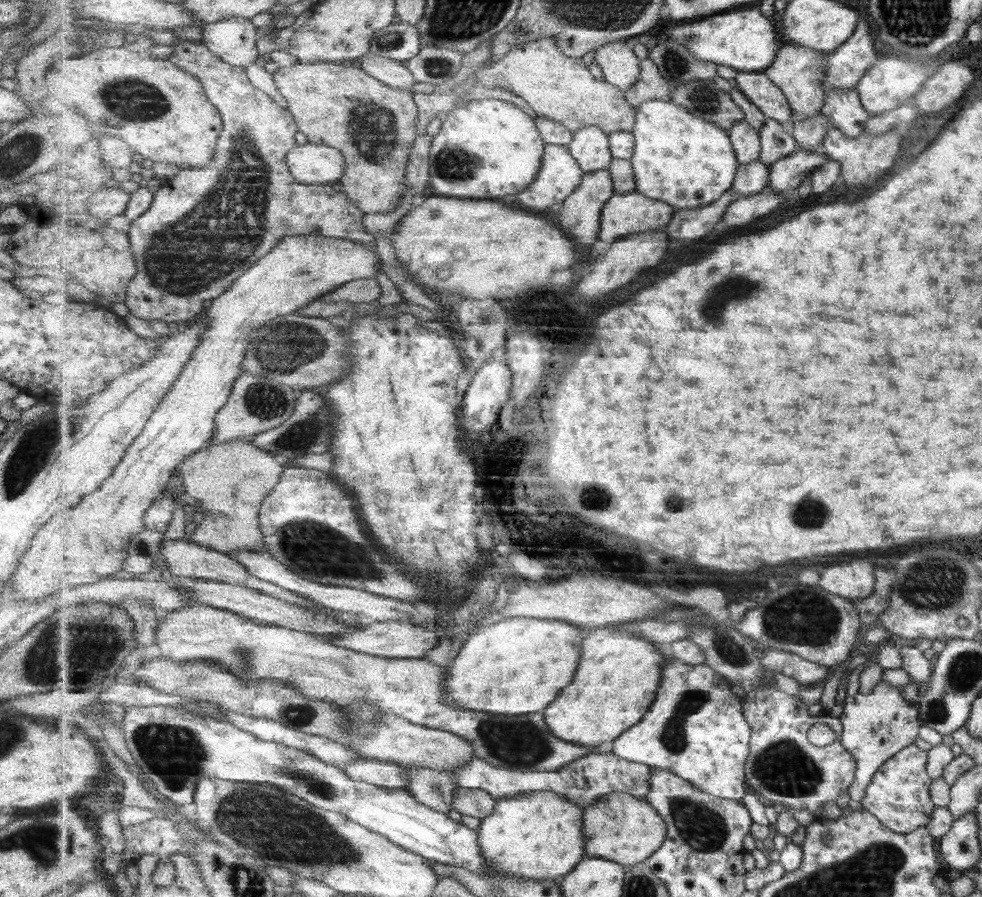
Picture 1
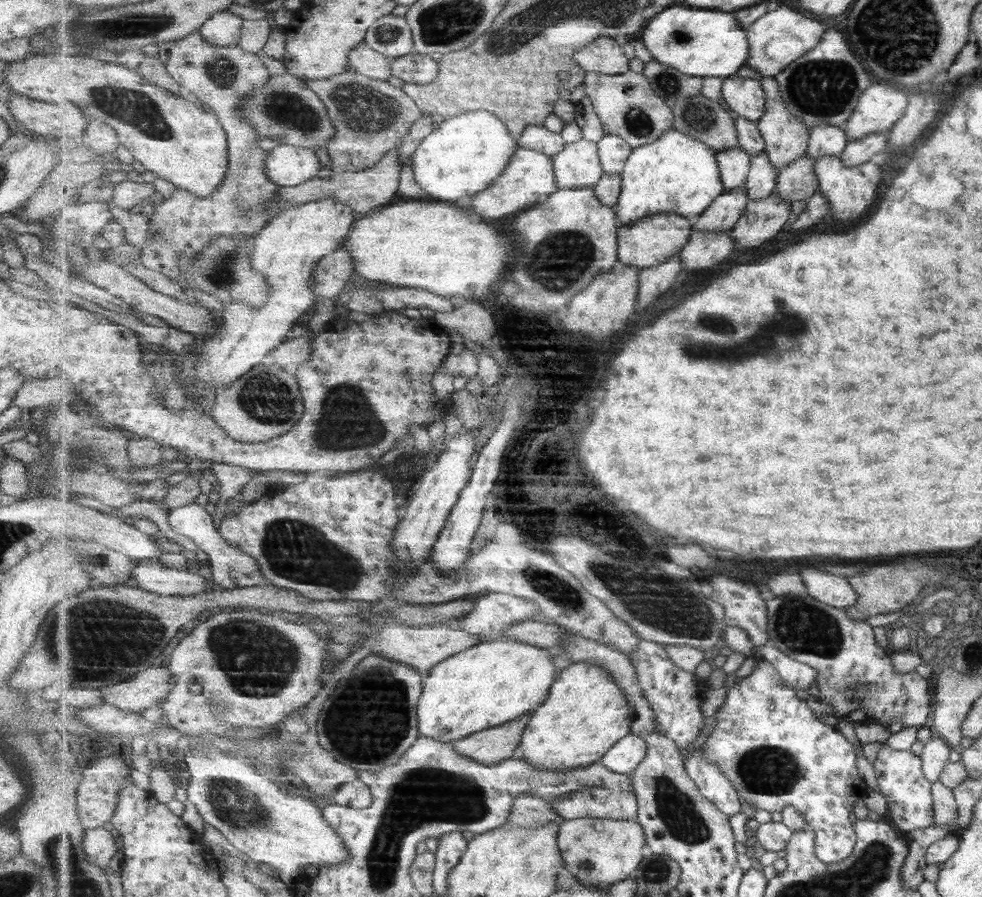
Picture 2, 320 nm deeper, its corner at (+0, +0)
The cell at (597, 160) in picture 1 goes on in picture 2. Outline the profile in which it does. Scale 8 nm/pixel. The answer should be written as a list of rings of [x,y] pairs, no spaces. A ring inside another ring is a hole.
[[[581,138],[556,154],[553,159],[557,186],[561,190],[595,187],[605,174],[598,142]]]

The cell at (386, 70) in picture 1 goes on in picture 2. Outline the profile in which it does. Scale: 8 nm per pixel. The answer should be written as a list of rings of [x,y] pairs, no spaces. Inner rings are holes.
[[[365,42],[356,46],[350,54],[350,66],[354,72],[361,72],[374,79],[389,80],[392,75],[392,59],[381,55]]]

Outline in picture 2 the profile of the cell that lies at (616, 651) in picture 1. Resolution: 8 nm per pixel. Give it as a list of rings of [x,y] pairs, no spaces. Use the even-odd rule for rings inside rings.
[[[572,662],[559,672],[547,700],[537,707],[524,732],[517,758],[547,771],[573,771],[602,761],[607,752],[632,733],[632,704],[612,674],[594,664]]]

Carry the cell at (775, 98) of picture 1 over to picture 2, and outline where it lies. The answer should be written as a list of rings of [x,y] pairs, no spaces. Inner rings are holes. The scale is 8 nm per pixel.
[[[733,75],[724,79],[722,96],[725,105],[736,116],[744,116],[753,122],[766,111],[766,92],[761,79]]]

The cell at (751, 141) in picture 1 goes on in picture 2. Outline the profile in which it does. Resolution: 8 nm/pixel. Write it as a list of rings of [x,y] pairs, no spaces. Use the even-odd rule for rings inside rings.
[[[737,146],[718,152],[717,158],[726,192],[745,186],[748,182],[752,156]]]

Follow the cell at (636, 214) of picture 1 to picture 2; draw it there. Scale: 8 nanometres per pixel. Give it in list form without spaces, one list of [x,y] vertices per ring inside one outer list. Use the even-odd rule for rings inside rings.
[[[660,212],[646,216],[638,222],[621,225],[618,230],[618,257],[625,265],[633,265],[637,269],[655,267],[667,263],[675,254],[681,253],[690,242],[693,231],[693,219],[673,212]]]

